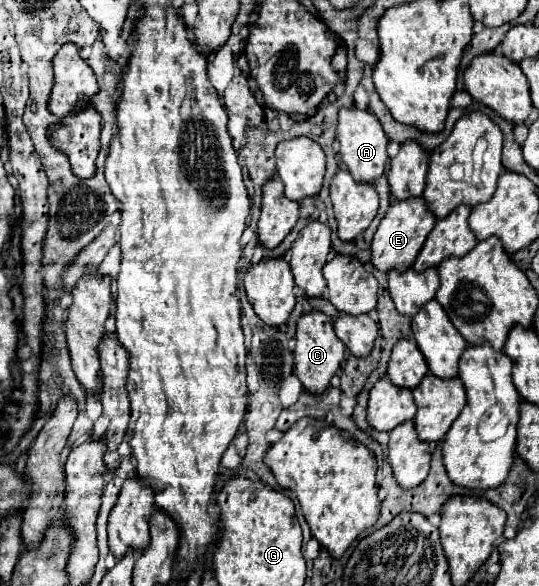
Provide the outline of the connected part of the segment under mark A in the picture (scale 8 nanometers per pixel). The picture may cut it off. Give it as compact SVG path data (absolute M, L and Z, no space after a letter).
M341 108L339 110L339 124L337 124L337 140L341 144L341 160L349 168L355 180L359 182L373 182L385 172L387 164L387 142L379 120L371 110L359 110L359 108Z

